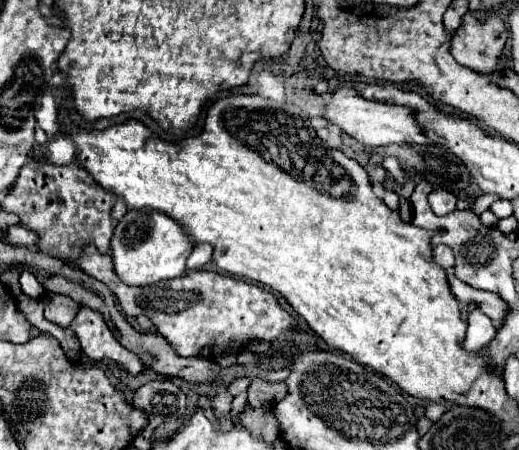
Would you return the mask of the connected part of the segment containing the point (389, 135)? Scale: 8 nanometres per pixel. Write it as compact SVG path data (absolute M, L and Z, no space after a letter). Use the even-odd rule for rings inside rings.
M339 88L333 92L329 104L325 106L323 118L329 124L339 126L345 134L353 136L355 140L359 140L365 146L383 146L383 144L393 144L393 142L395 144L427 144L429 140L423 138L423 132L411 114L413 112L405 106L365 100L353 88Z

